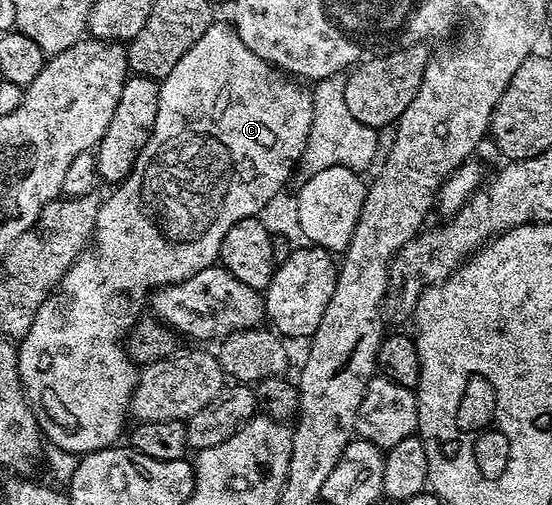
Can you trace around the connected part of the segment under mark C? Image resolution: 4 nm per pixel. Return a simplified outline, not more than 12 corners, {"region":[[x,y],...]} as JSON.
{"region":[[214,21],[17,346],[42,435],[114,445],[151,295],[284,191],[313,96]]}

